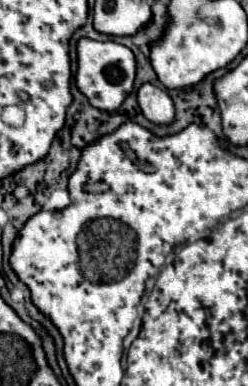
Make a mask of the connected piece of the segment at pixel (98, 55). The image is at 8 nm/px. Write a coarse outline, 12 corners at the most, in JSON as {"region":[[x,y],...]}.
{"region":[[82,37],[76,87],[92,107],[116,111],[132,91],[128,47]]}

